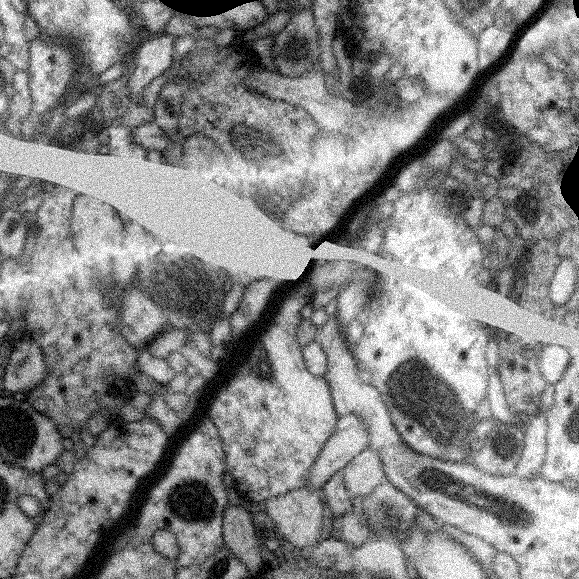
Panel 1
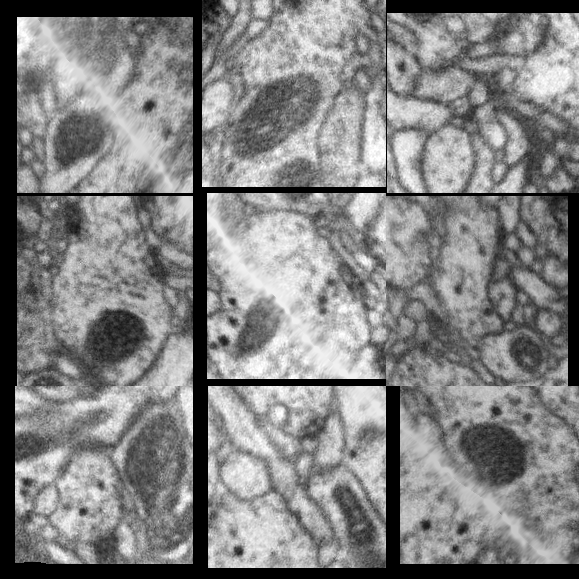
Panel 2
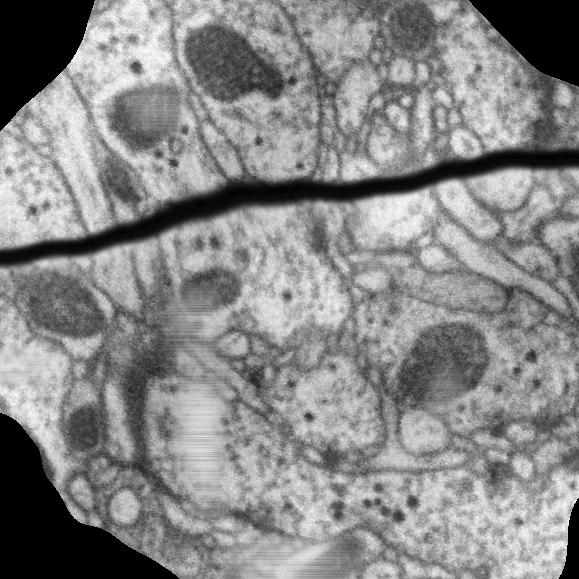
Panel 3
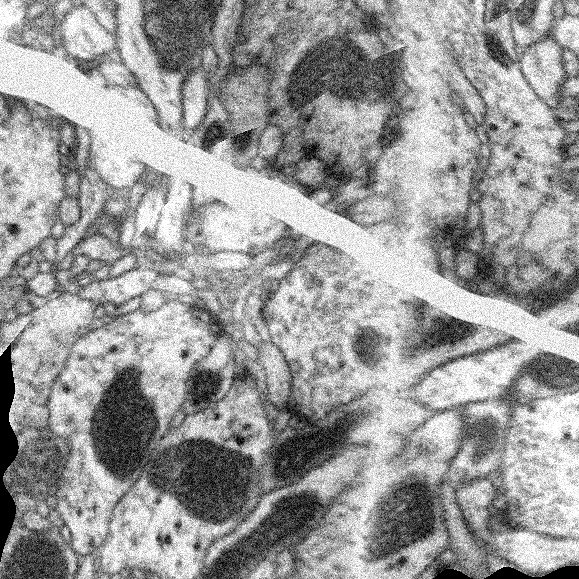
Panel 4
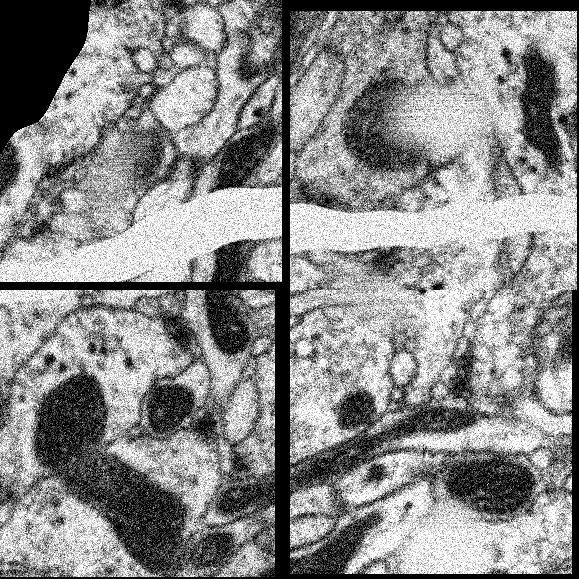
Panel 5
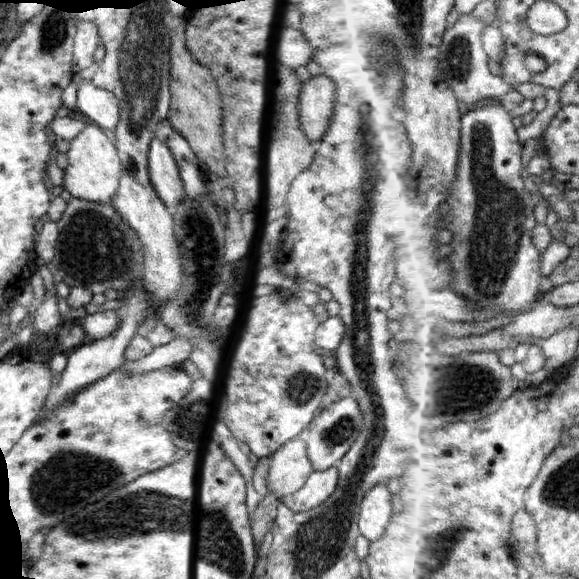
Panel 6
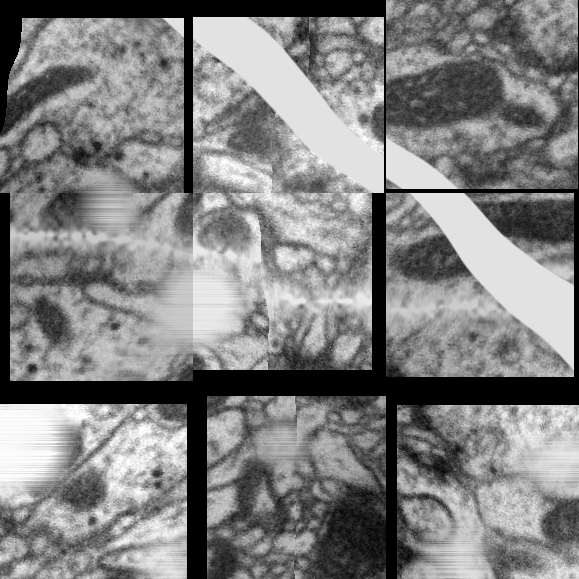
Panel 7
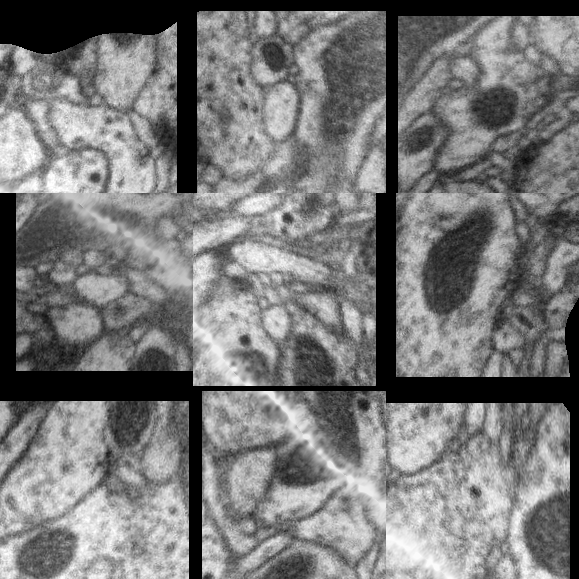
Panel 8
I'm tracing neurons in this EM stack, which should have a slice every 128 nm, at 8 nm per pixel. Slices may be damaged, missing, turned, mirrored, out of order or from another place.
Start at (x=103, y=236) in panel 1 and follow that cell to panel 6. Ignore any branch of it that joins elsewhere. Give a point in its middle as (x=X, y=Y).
(x=93, y=161)

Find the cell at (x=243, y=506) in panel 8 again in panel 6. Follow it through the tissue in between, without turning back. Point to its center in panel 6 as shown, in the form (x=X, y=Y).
(x=288, y=471)

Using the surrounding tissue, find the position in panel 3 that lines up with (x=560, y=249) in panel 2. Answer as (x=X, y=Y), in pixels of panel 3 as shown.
(x=462, y=78)

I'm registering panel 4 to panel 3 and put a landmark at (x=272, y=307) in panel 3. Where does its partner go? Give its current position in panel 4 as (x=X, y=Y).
(x=359, y=283)

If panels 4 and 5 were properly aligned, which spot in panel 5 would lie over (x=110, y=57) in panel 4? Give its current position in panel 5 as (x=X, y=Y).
(x=208, y=45)

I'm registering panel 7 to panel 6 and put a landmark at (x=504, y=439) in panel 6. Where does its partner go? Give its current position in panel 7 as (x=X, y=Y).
(x=266, y=21)

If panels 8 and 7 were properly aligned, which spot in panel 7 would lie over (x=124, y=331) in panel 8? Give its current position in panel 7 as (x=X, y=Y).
(x=249, y=430)

